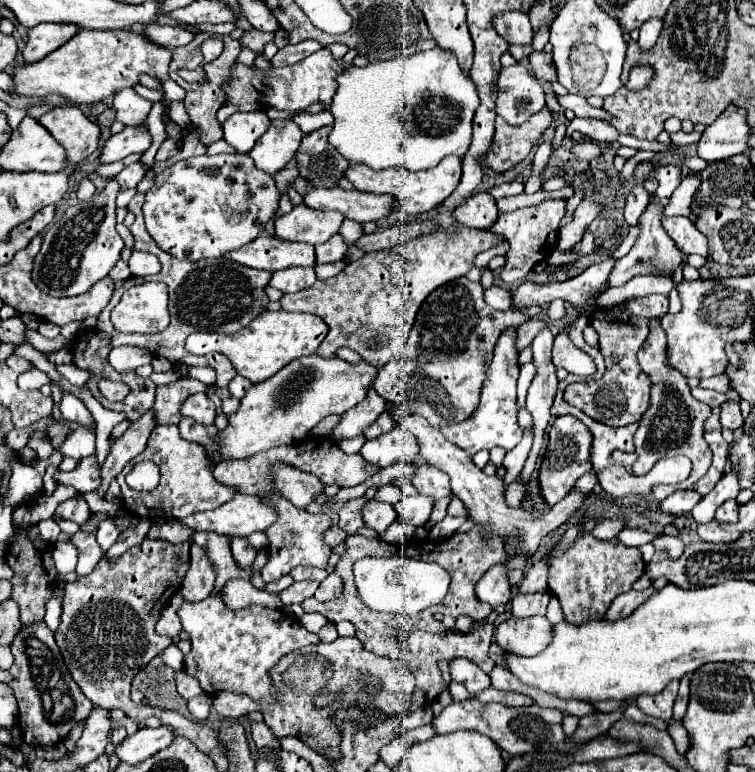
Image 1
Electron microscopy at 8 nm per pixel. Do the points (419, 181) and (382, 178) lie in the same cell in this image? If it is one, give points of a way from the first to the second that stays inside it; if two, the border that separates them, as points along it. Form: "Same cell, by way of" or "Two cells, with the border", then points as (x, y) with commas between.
Same cell, by way of (401, 178)

